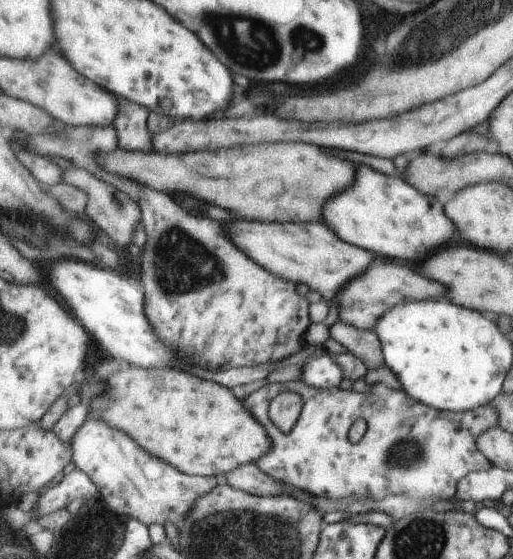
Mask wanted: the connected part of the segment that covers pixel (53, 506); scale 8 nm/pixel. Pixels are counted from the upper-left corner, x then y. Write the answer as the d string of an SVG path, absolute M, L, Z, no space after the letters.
M78 468L66 475L59 484L48 488L40 495L37 505L33 508L35 517L32 519L40 522L40 519L68 508L68 504L78 499L90 499L99 495L99 486L87 472Z

